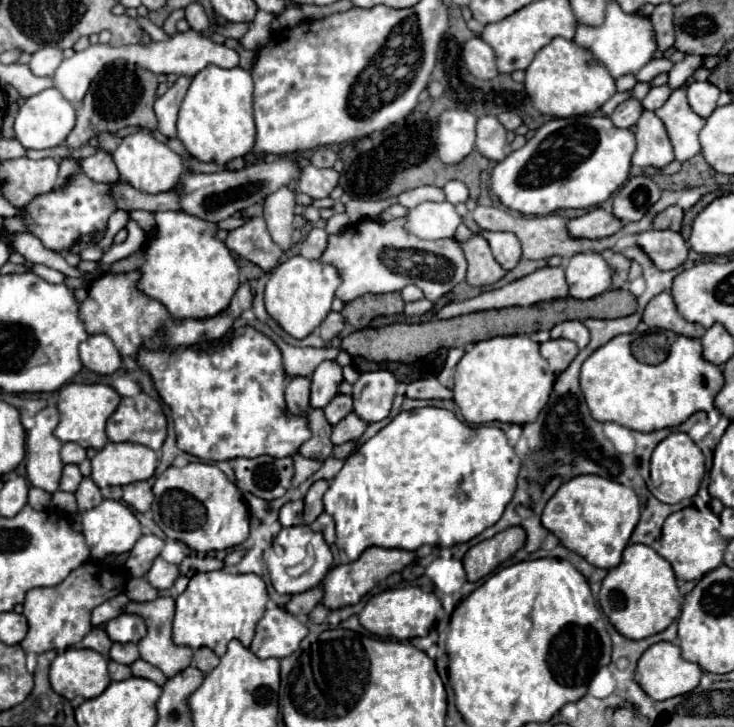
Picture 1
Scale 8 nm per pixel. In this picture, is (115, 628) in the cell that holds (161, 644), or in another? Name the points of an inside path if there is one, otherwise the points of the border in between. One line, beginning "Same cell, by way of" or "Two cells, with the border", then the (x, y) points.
Two cells, with the border (123, 612), (139, 615), (147, 624), (147, 635), (138, 644)

